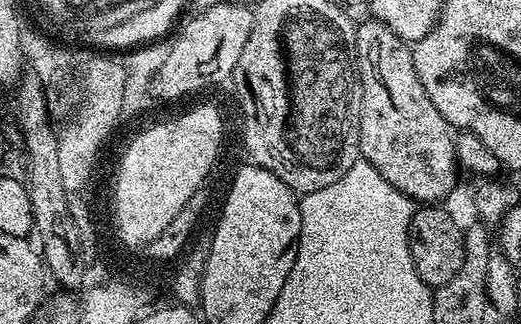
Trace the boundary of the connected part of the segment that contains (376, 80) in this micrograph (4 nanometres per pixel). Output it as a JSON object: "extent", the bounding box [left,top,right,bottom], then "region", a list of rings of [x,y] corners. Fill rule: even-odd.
{"extent":[355,20,461,204],"region":[[[368,20],[359,22],[355,28],[355,64],[359,71],[359,91],[361,92],[361,120],[359,121],[359,152],[362,161],[373,164],[393,188],[409,196],[416,204],[439,204],[443,197],[455,186],[461,175],[459,161],[455,159],[455,139],[453,128],[433,108],[429,92],[417,76],[413,64],[412,47],[399,39],[383,22]]]}

